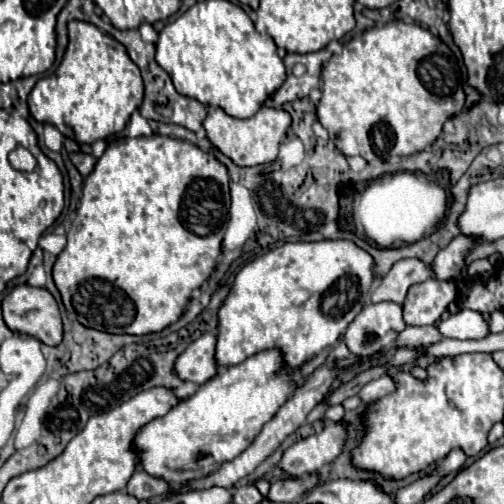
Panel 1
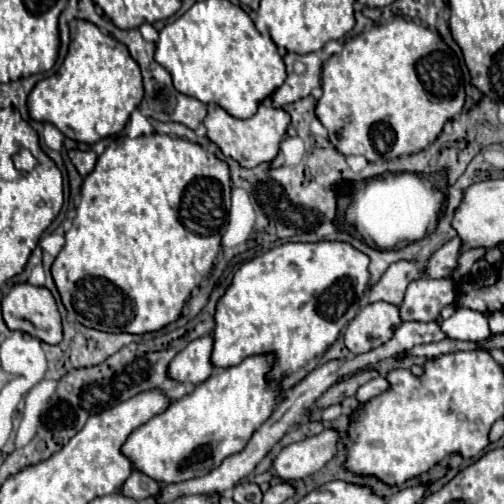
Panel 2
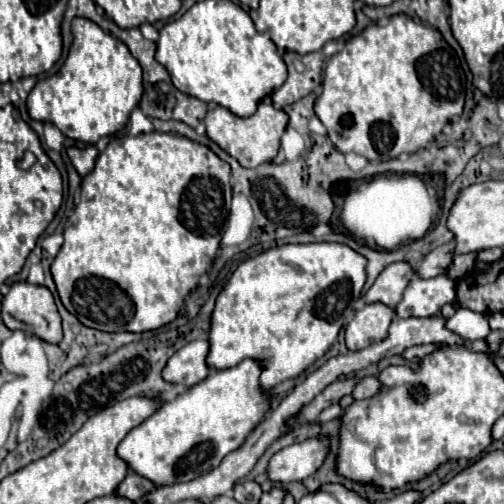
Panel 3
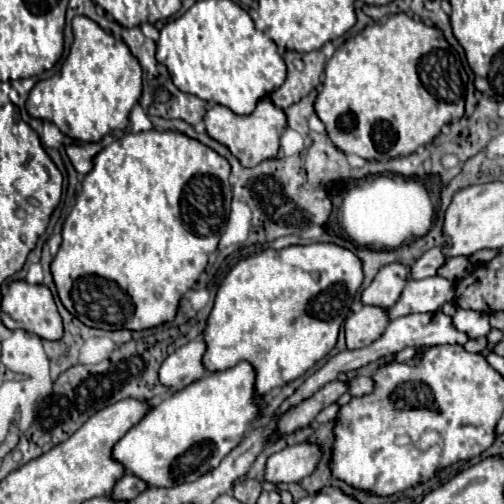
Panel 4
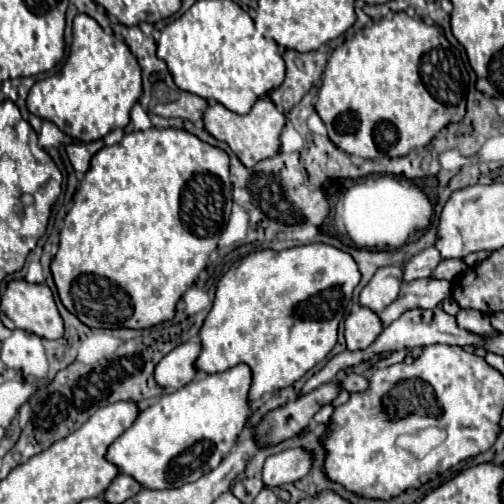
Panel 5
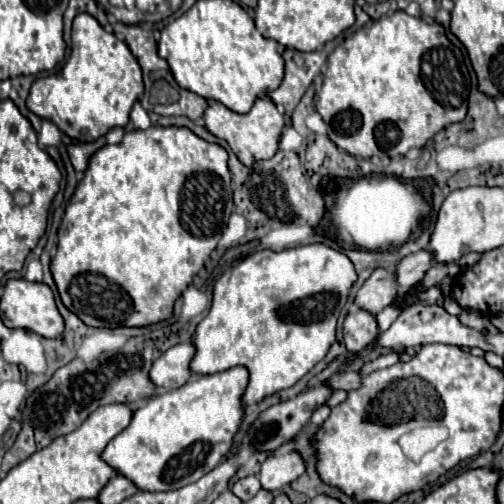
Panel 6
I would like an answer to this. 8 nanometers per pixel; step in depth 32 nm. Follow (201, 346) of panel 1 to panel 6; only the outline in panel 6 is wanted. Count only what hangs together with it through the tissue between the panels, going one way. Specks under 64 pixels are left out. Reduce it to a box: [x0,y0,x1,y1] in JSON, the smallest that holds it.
[148,344,192,390]

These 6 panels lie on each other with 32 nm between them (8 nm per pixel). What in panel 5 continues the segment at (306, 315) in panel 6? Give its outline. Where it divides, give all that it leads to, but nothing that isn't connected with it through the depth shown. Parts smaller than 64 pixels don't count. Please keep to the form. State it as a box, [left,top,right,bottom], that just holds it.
[194,244,360,402]

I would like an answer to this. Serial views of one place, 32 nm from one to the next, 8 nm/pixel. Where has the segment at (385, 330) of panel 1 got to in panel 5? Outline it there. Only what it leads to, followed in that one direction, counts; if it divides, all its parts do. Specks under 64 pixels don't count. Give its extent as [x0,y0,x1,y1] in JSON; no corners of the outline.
[344,308,382,350]

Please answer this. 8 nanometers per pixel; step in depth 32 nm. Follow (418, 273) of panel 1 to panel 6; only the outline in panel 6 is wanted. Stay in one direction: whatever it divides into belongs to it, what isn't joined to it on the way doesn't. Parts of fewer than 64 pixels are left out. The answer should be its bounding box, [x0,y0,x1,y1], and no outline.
[354,268,398,314]

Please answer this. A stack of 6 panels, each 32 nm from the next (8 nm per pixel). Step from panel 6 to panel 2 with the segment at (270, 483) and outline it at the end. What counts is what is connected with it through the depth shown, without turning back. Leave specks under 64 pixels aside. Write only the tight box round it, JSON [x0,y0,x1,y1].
[272,428,336,482]

